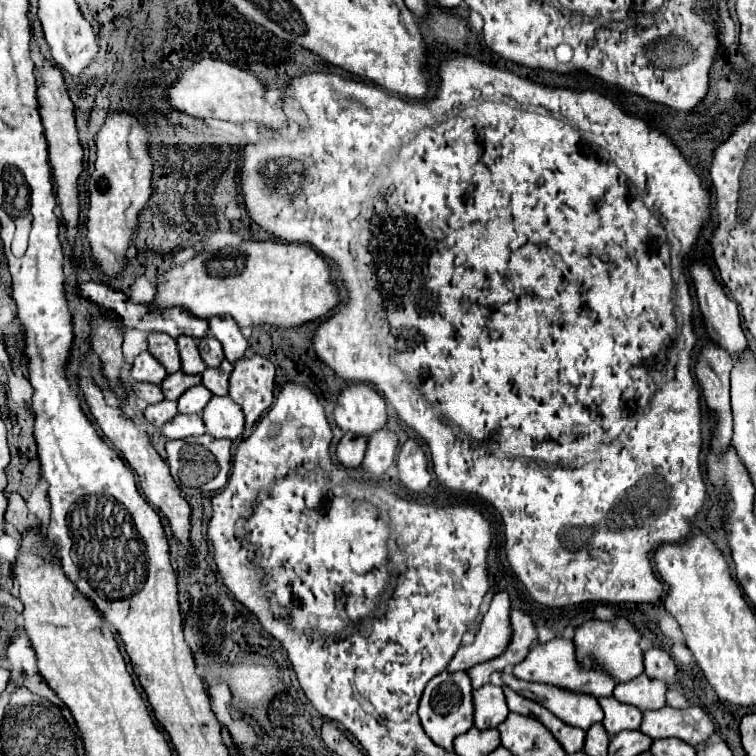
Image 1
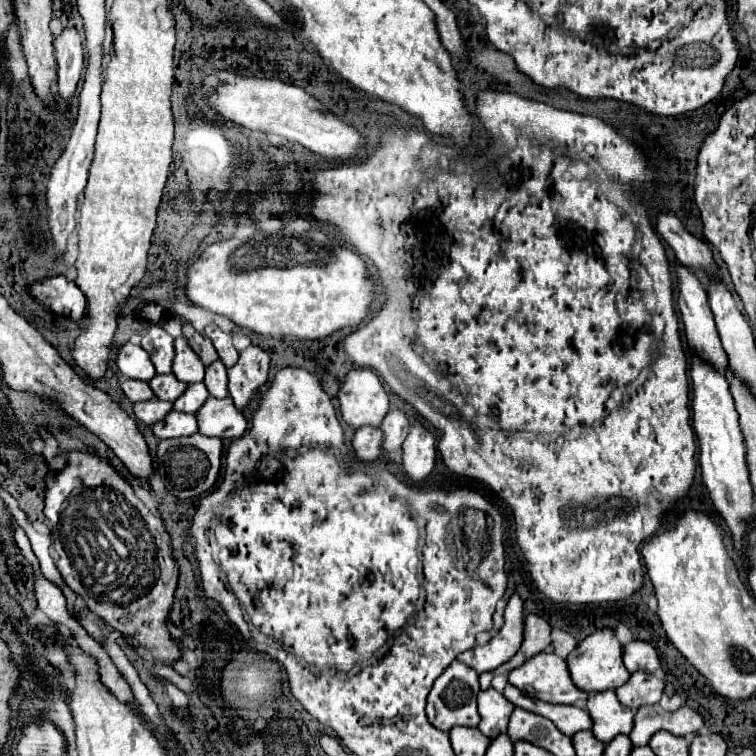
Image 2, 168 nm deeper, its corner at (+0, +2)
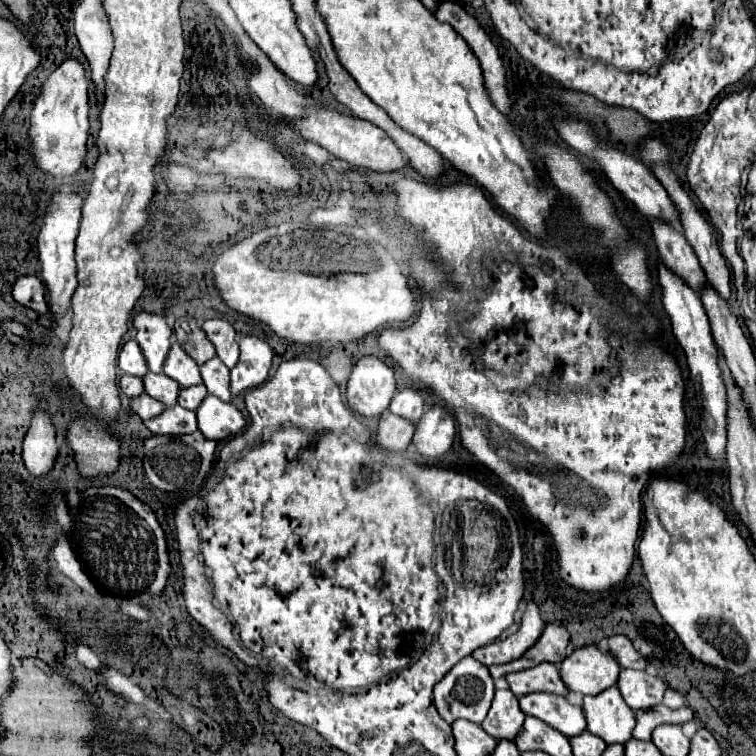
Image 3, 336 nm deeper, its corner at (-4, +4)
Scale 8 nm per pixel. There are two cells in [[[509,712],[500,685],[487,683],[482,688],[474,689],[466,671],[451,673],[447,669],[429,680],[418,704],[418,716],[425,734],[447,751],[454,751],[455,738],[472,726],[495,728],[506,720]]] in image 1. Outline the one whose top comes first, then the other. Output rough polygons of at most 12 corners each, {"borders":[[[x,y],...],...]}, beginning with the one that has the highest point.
{"borders":[[[446,669],[426,684],[418,704],[425,734],[454,751],[474,726],[466,671]],[[502,688],[472,690],[474,725],[499,726],[510,712]]]}

